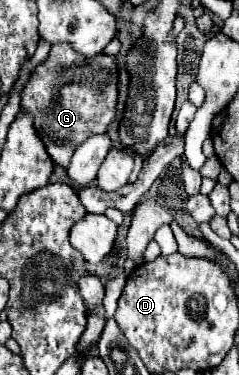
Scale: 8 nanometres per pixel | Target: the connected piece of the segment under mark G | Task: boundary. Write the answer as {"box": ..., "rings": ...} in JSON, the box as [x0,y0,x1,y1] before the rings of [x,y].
{"box":[21,46,119,168],"rings":[[[51,46],[49,58],[35,68],[23,88],[21,110],[35,116],[35,128],[55,164],[67,168],[79,144],[93,134],[107,132],[117,116],[117,84],[119,66],[115,56],[97,54],[85,58],[71,50],[71,46]]]}

